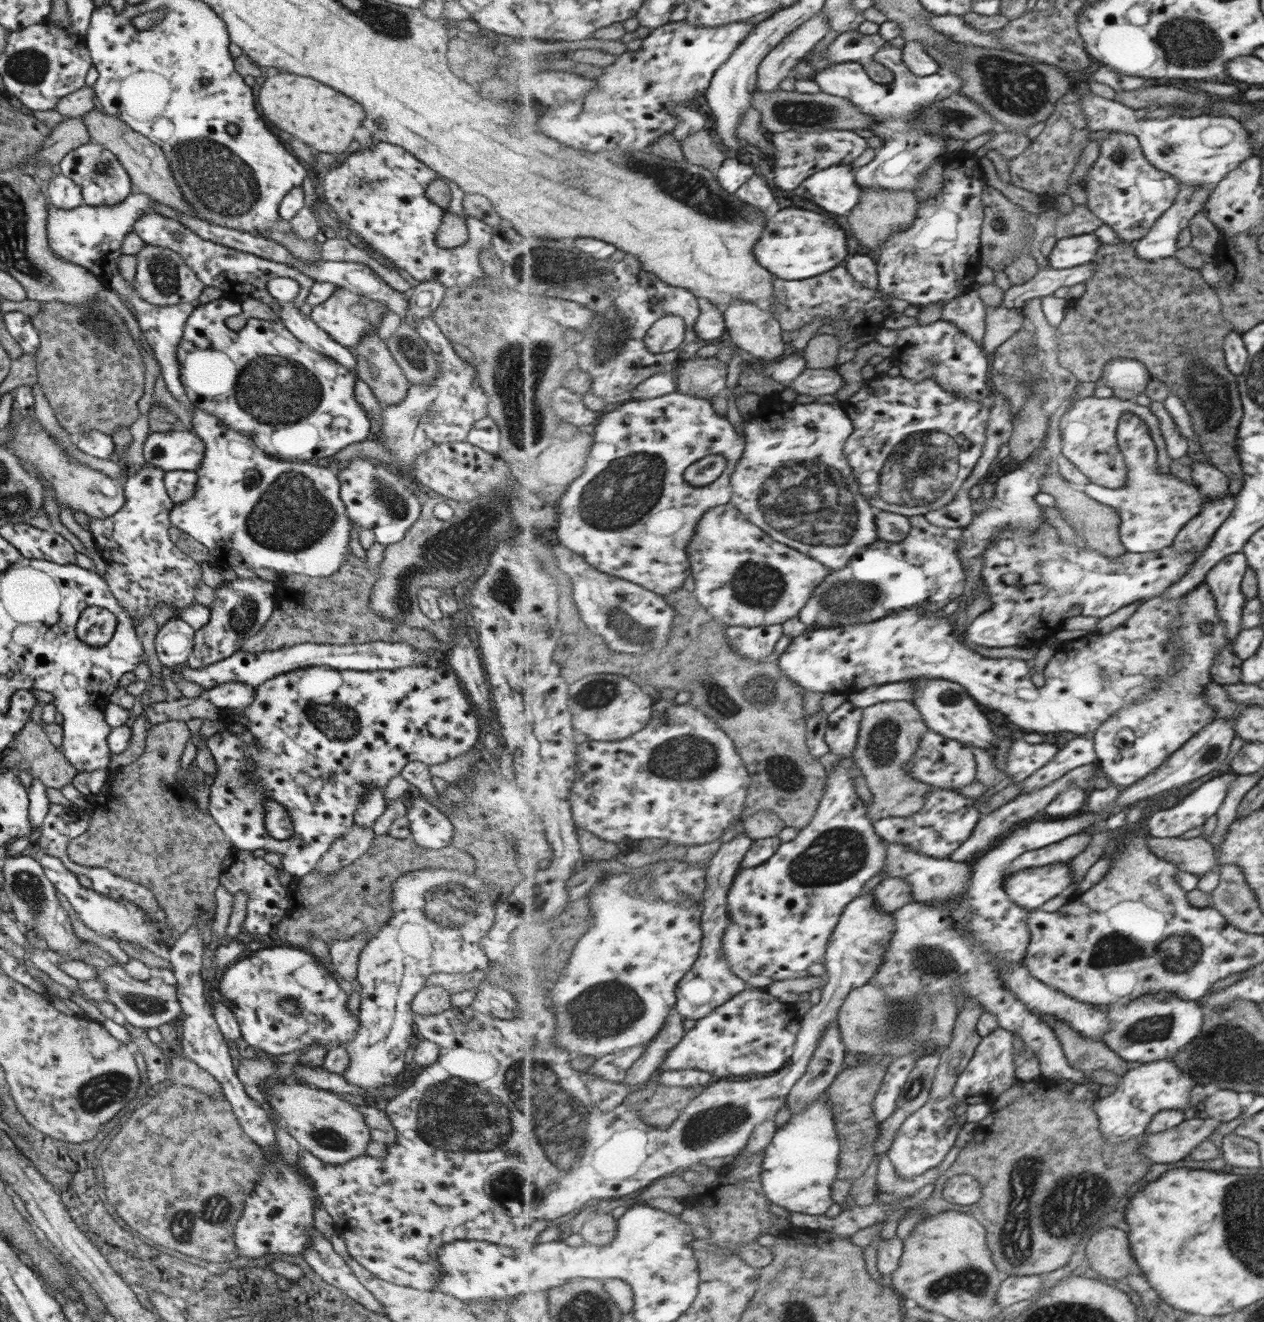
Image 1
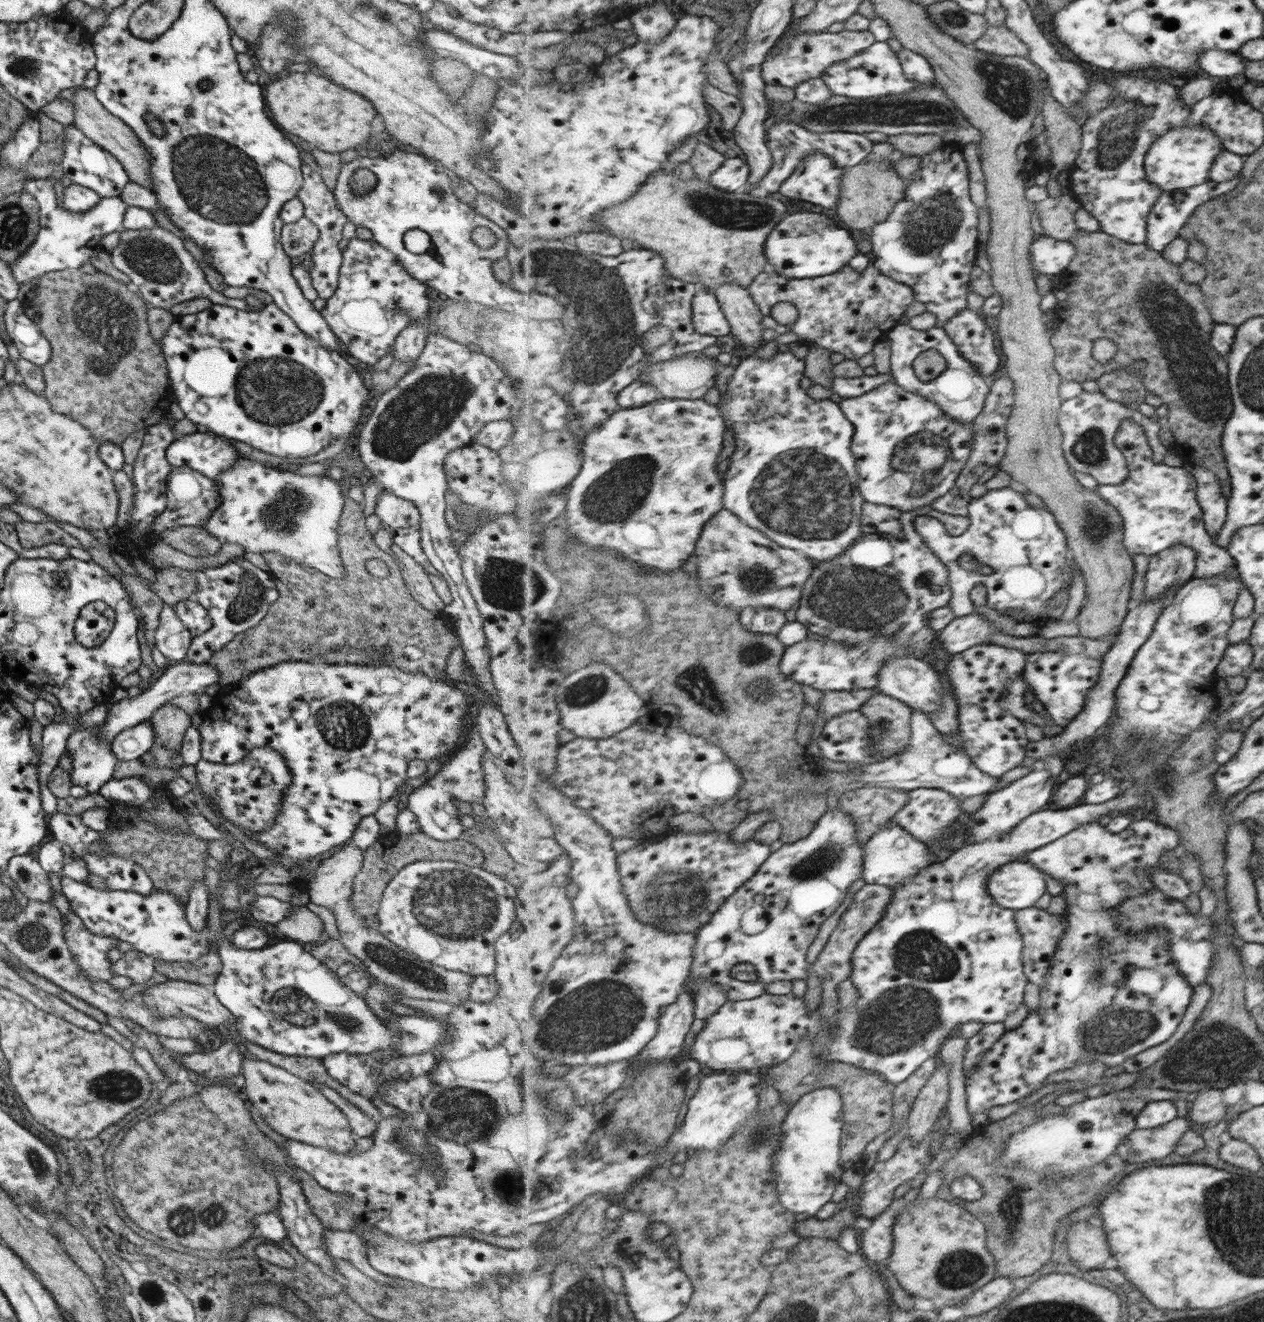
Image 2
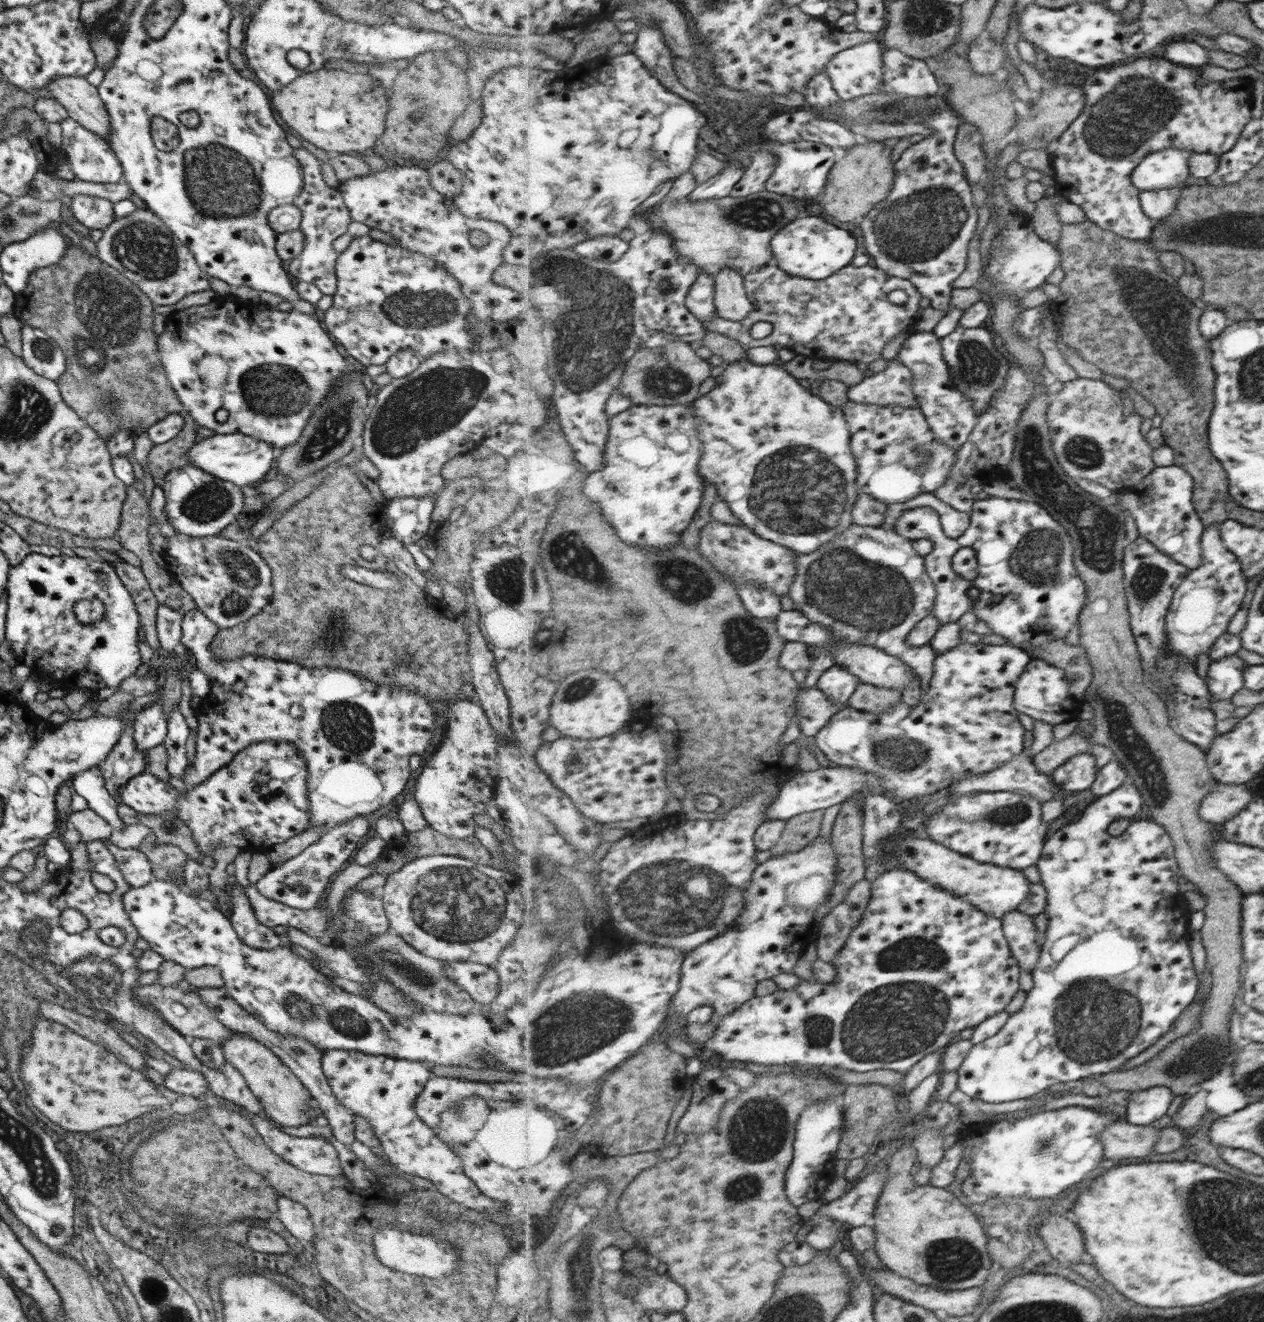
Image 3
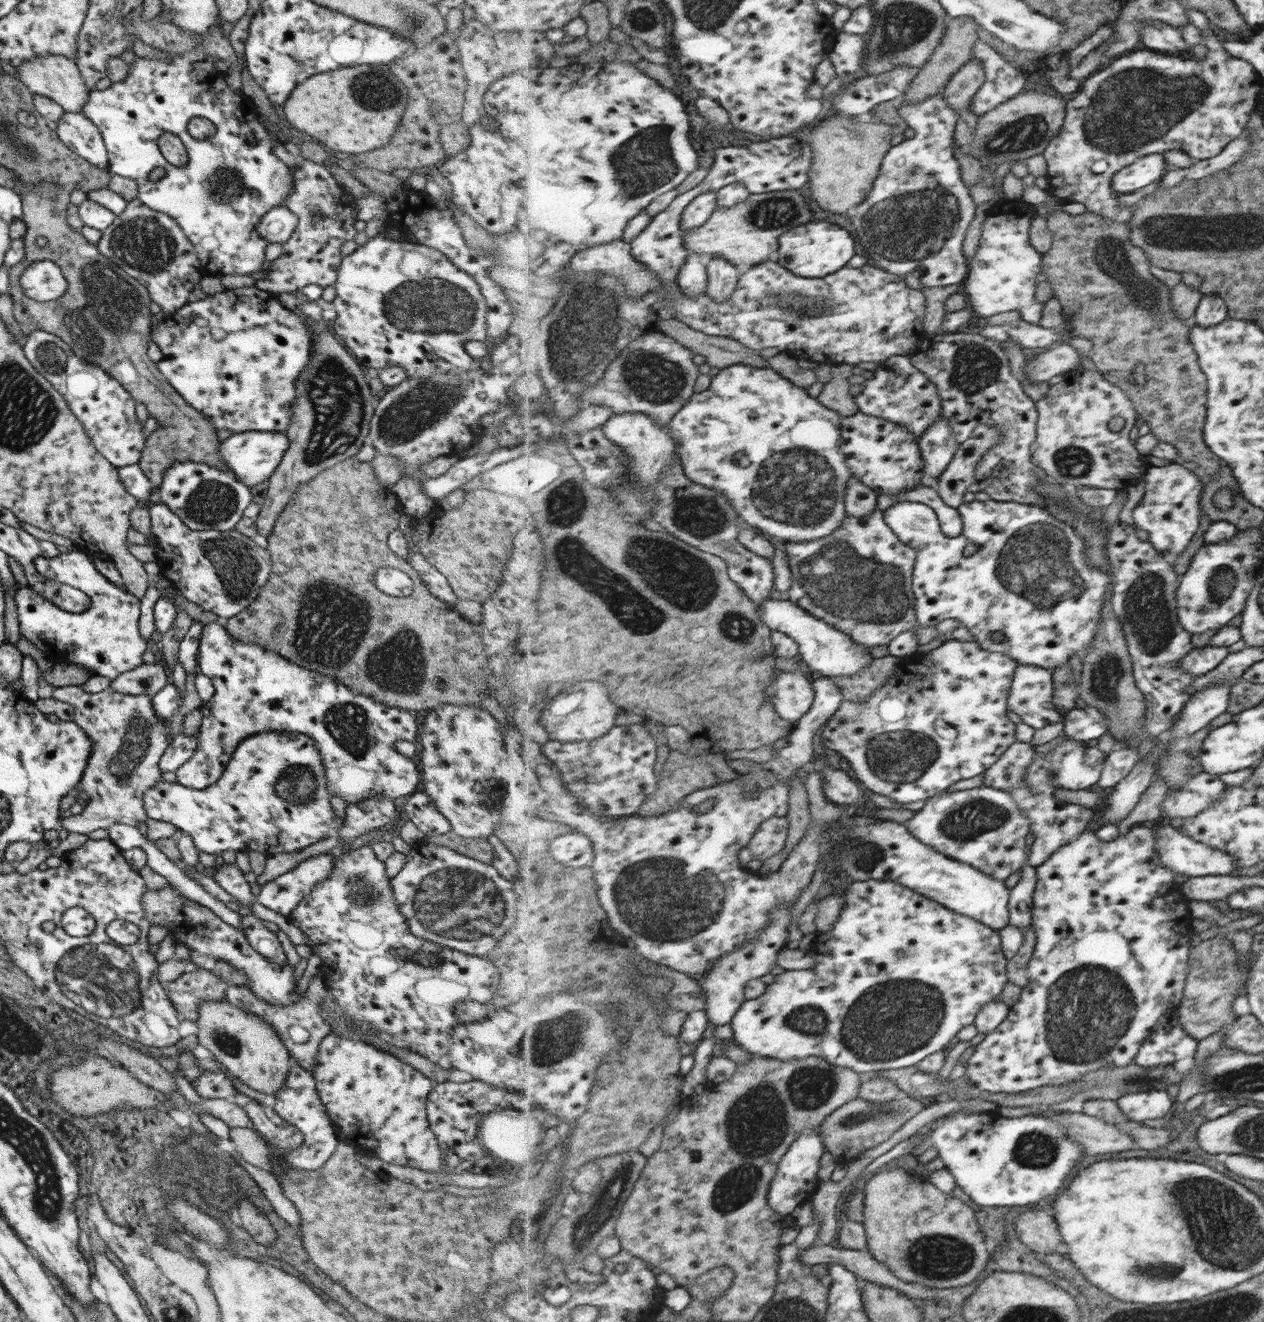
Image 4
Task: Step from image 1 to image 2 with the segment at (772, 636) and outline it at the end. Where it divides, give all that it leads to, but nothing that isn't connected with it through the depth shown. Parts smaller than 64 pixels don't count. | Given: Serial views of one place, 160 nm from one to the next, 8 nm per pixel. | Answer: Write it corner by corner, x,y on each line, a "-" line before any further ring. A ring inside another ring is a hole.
747,607
741,612
743,626
754,633
777,635
787,622
782,610
771,607

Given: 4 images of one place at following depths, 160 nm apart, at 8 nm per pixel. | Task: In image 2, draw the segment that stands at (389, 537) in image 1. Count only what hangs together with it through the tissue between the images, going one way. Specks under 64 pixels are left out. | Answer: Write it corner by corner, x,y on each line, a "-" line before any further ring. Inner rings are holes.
381,491
373,515
379,519
381,528
391,534
392,543
405,554
413,558
423,556
419,537
420,512
412,502

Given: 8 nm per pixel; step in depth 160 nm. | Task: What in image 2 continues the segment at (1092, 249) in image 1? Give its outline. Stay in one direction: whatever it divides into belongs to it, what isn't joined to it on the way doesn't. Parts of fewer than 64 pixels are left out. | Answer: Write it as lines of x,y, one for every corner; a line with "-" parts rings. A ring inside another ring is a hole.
1036,234
1030,248
1030,259
1036,274
1065,275
1075,258
1075,245
1069,240
1059,240

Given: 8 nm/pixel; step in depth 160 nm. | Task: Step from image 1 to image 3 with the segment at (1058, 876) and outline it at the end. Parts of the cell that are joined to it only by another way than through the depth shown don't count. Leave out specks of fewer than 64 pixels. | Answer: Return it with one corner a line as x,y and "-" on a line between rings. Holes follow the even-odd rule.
919,838
897,840
893,844
890,858
899,863
897,869
917,873
921,879
938,884
941,889
955,893
963,901
975,905
985,914
990,914
995,918
1003,918
1006,914
1017,910
1018,906
1027,901
1031,894
1031,883
1025,878
1021,869
977,862
974,858
959,854
933,840
919,840

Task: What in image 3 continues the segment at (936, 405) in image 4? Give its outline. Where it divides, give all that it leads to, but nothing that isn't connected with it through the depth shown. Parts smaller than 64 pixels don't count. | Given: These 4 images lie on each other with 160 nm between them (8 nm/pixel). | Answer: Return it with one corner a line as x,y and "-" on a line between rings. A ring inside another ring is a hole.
897,358
887,362
883,371
875,373
857,386
849,388
850,401
883,407
919,407
913,388
914,372

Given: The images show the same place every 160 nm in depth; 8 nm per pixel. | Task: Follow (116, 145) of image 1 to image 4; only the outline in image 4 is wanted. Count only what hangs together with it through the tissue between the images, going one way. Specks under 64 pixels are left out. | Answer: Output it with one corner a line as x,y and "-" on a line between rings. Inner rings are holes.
41,55
26,60
16,68
18,79
32,94
50,98
65,113
81,113
82,104
87,100
88,88
83,84
76,64
63,55

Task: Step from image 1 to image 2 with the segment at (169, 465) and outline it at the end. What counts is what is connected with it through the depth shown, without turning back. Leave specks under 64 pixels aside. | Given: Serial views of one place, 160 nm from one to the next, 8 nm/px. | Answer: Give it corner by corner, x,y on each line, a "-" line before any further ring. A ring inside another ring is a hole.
203,429
186,436
175,436
165,449
164,458
172,468
187,468
213,480
242,457
227,439

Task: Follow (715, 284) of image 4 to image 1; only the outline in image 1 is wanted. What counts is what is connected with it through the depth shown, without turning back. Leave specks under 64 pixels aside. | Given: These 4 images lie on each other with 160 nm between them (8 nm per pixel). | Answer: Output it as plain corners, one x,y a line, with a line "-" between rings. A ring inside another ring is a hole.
737,299
724,307
726,328
731,341
740,349
753,356
774,363
785,356
785,342
783,342
783,329
774,314
759,304
751,301

